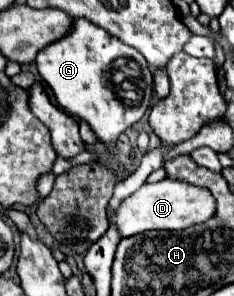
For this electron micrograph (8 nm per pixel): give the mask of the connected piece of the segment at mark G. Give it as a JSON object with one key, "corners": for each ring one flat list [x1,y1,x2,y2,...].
{"corners":[[79,19,75,21,69,35,43,47,35,59,37,71,41,79,51,87,57,105,65,109,69,115,75,115,81,121,89,123,91,131,107,147,115,147,117,137,125,129,133,127,145,115,151,99,151,89,145,89,145,95,139,105,135,107,123,105,123,99,119,99,111,83,111,67,113,61,119,57,127,57,137,61,139,65,147,65,147,61,143,59,143,55,139,55,137,49,121,43,117,37,111,37,105,29,93,25,91,21]]}

